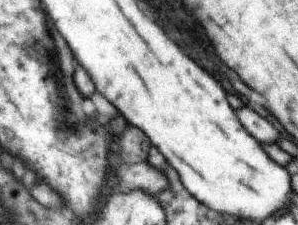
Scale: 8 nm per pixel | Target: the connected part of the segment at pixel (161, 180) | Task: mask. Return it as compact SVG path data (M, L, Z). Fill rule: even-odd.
M147 162L139 164L122 163L117 168L117 178L119 185L125 192L131 190L145 190L153 196L158 196L159 192L169 188L169 179L165 178L163 172L153 170Z

